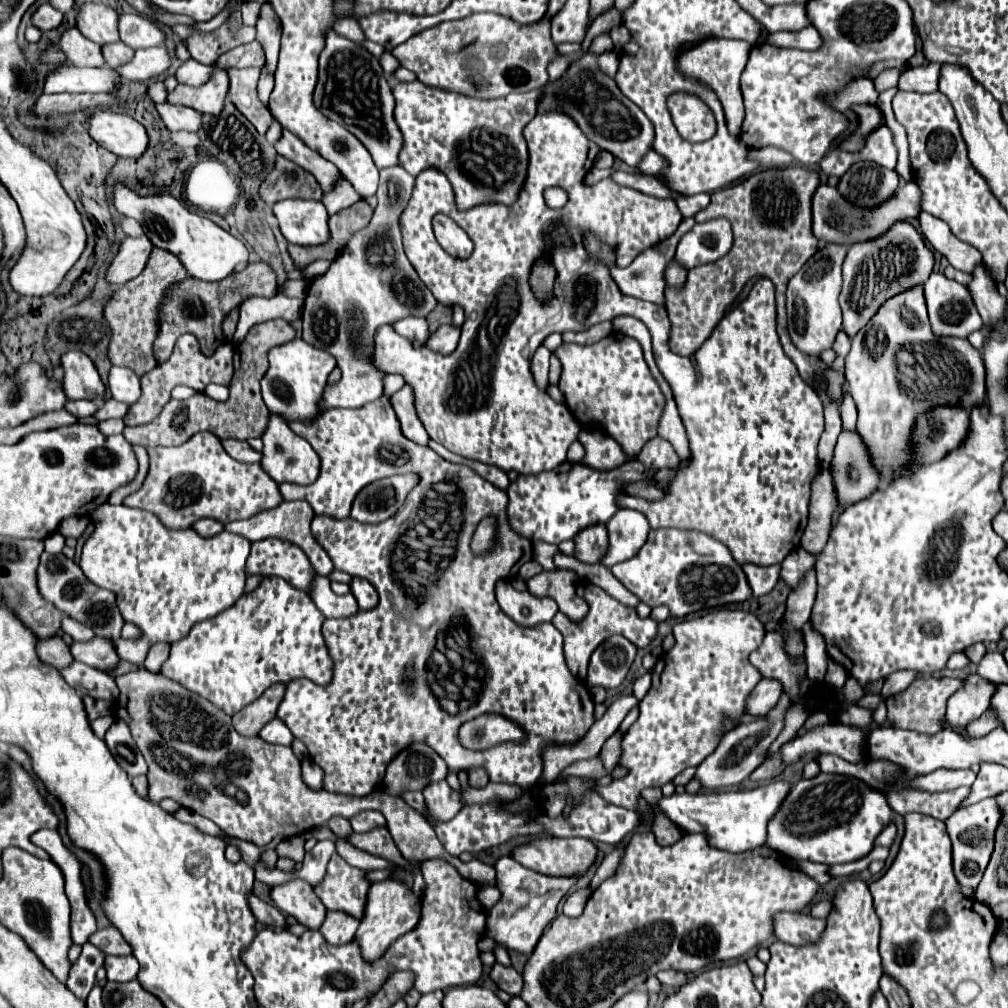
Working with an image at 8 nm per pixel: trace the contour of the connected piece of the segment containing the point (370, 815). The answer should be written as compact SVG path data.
M362 811L354 817L350 817L350 825L356 833L366 833L374 827L380 827L380 825L386 825L386 819L382 817L382 813L378 811Z

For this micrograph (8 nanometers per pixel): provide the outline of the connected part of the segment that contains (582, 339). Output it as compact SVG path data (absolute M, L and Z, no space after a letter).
M604 321L604 323L600 323L600 325L594 325L594 327L590 327L590 329L582 331L582 333L570 333L570 331L568 331L568 333L562 333L562 337L564 337L566 343L590 345L590 343L598 343L598 341L606 339L612 331L614 331L612 321Z

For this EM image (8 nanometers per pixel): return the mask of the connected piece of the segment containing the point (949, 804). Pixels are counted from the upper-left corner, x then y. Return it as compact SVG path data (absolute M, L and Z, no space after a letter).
M958 787L946 793L926 793L926 791L908 789L902 793L886 793L886 795L890 807L900 815L922 813L938 821L946 821L960 807L960 803L970 795L970 787Z

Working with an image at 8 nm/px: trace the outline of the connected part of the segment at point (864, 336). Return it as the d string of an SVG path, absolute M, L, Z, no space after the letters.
M922 287L918 289L910 289L898 297L892 297L890 301L886 301L886 305L882 305L882 309L878 309L878 313L874 315L874 319L868 321L866 327L862 327L854 337L852 337L852 349L850 353L846 355L846 361L844 361L844 369L846 369L846 381L848 381L848 387L850 387L850 395L852 399L856 401L856 407L858 407L858 435L864 443L864 447L868 449L868 455L870 455L870 461L872 461L872 467L880 473L882 479L896 479L896 477L902 477L902 475L910 475L914 471L914 427L916 427L916 419L924 413L928 413L930 409L936 409L936 407L960 407L960 409L966 409L966 411L972 411L974 407L982 407L984 405L984 399L986 399L986 373L984 373L984 361L982 361L982 355L978 349L974 349L968 339L960 339L960 337L938 337L932 327L930 327L930 321L928 321L928 311L926 311L926 301L924 301L924 291Z

